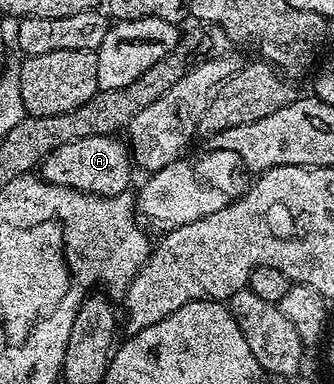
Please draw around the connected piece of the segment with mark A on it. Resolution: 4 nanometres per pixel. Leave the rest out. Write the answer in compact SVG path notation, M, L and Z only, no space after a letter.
M113 134L85 136L85 140L61 144L61 148L57 148L41 163L43 181L100 196L124 193L131 182L131 170L133 171L133 159L128 143L122 137Z

